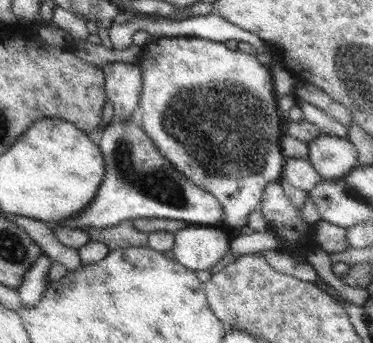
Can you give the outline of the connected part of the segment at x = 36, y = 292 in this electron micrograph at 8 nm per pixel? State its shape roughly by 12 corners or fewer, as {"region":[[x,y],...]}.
{"region":[[35,261],[17,291],[25,308],[43,299],[52,261]]}

